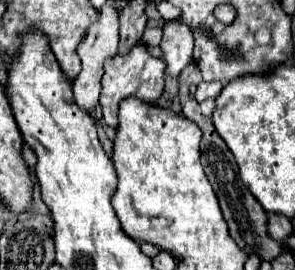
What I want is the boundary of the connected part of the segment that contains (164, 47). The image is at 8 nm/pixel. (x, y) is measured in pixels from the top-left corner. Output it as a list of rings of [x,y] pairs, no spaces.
[[[167,22],[161,40],[161,60],[167,64],[167,76],[179,76],[181,70],[191,62],[193,56],[193,36],[185,24]]]

